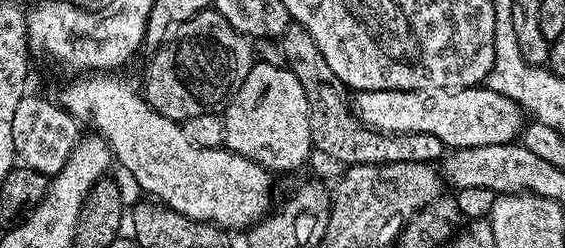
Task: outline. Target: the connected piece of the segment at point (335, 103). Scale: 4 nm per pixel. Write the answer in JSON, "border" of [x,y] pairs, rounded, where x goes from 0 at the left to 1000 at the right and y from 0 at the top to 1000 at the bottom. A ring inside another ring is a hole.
{"border":[[[515,89],[513,113],[496,149],[496,202],[504,266],[538,343],[549,444],[549,569],[577,625],[600,641],[605,665],[628,657],[688,661],[697,653],[743,653],[766,661],[786,625],[786,581],[758,536],[701,544],[662,524],[641,492],[623,444],[621,419],[605,403],[595,323],[566,181],[529,93]],[[593,351],[593,355],[591,355]],[[770,641],[770,645],[768,645]]]}

